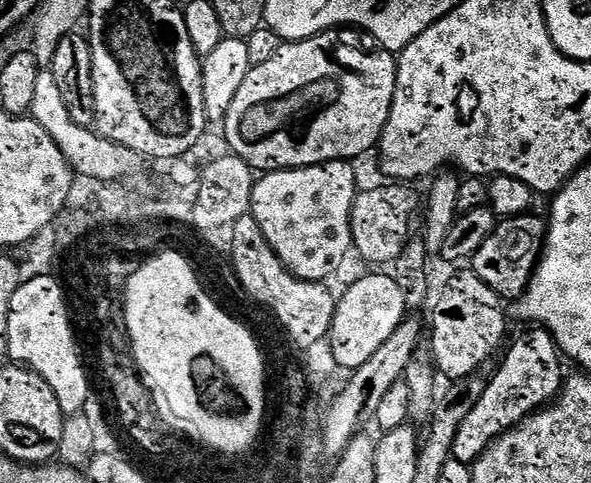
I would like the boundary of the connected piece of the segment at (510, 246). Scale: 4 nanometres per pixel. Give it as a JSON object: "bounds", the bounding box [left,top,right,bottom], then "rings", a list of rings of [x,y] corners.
{"bounds":[470,214,546,300],"rings":[[[525,214],[501,221],[470,260],[470,268],[504,300],[521,299],[530,284],[546,241],[545,219]]]}

